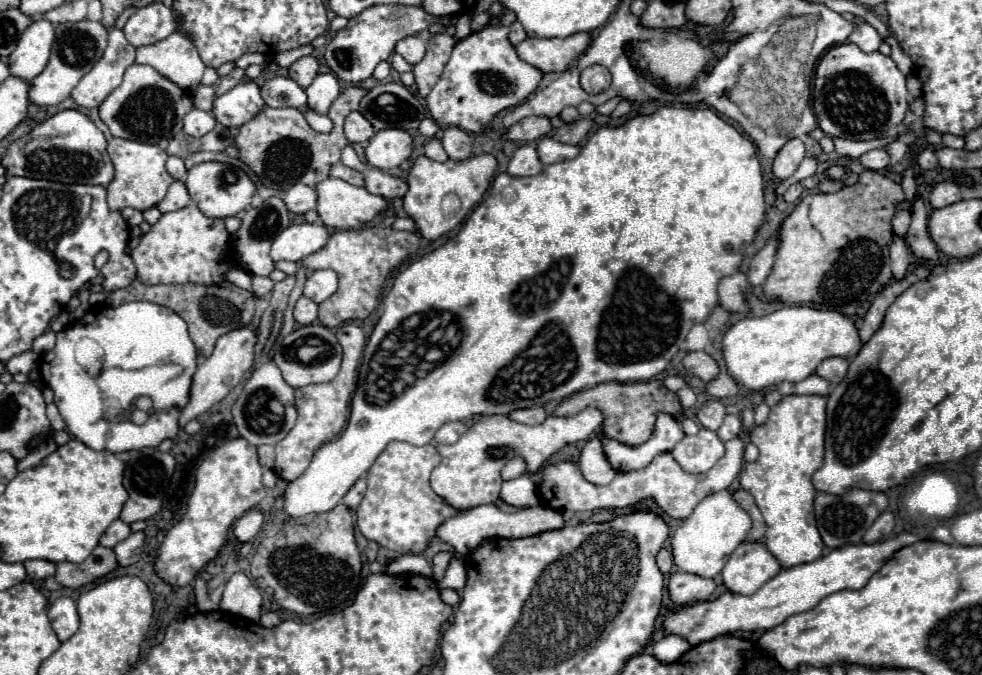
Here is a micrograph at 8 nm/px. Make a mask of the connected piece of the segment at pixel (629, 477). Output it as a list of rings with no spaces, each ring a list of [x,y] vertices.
[[[734,438],[728,442],[726,454],[704,474],[690,474],[676,464],[670,452],[658,454],[650,466],[634,472],[618,472],[616,478],[608,486],[596,486],[590,484],[580,468],[572,462],[560,462],[560,464],[546,464],[542,468],[542,486],[540,486],[540,500],[544,506],[550,506],[554,510],[598,510],[598,508],[624,508],[624,506],[634,506],[640,500],[654,498],[658,506],[672,518],[684,520],[692,514],[696,504],[704,500],[706,496],[720,492],[724,488],[730,488],[732,482],[736,480],[740,468],[742,468],[742,454],[744,454],[744,442],[740,438]]]

